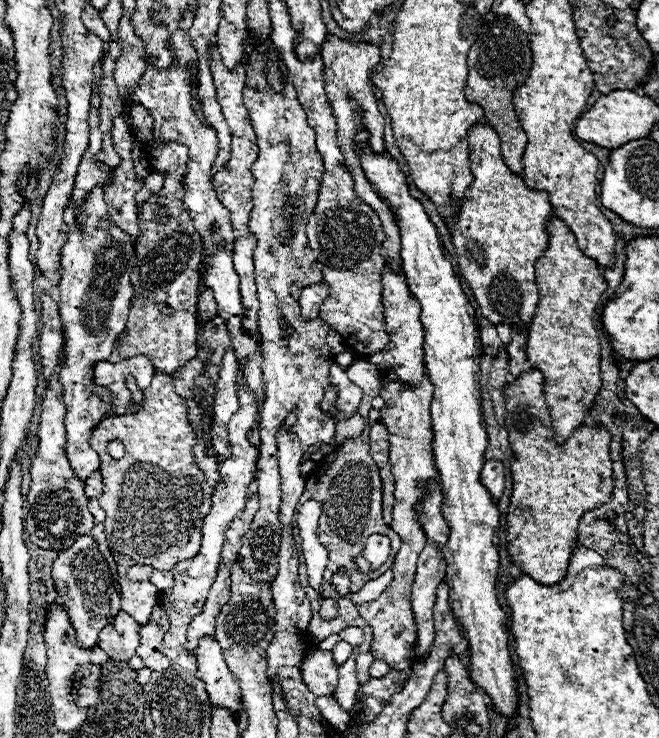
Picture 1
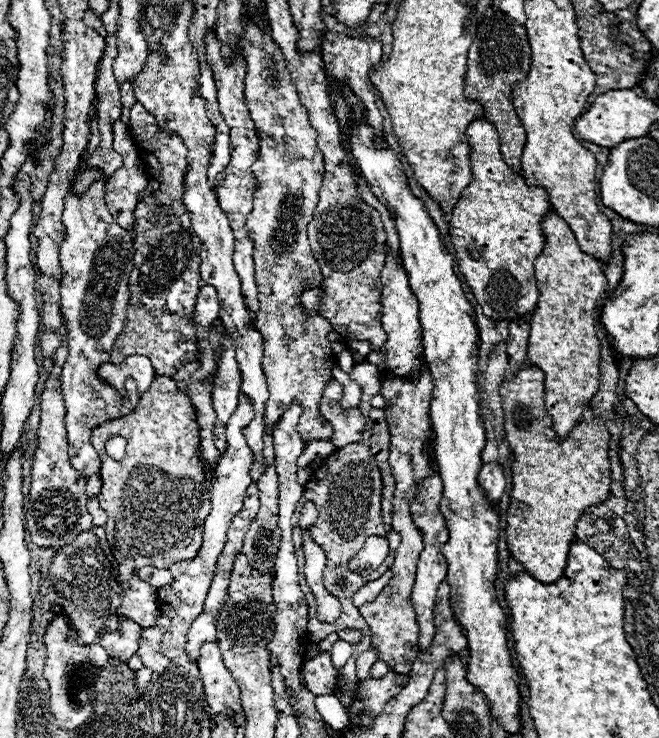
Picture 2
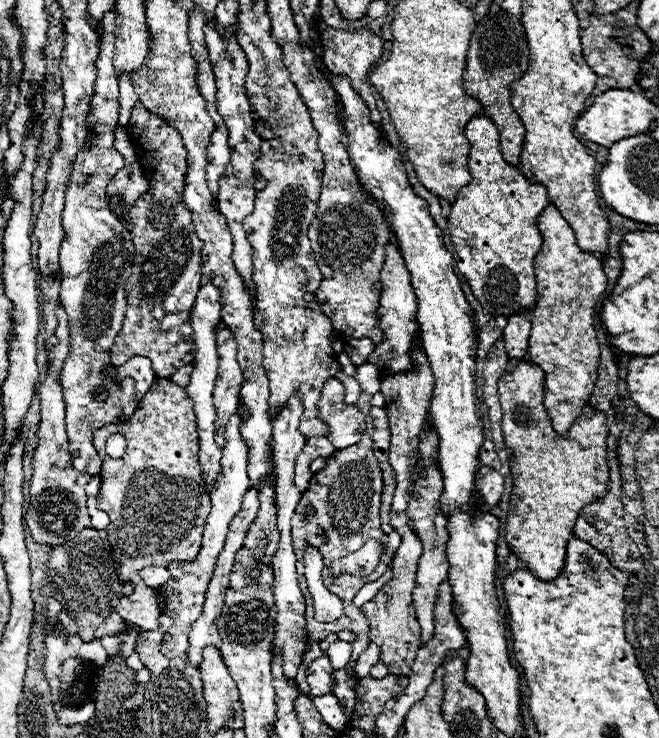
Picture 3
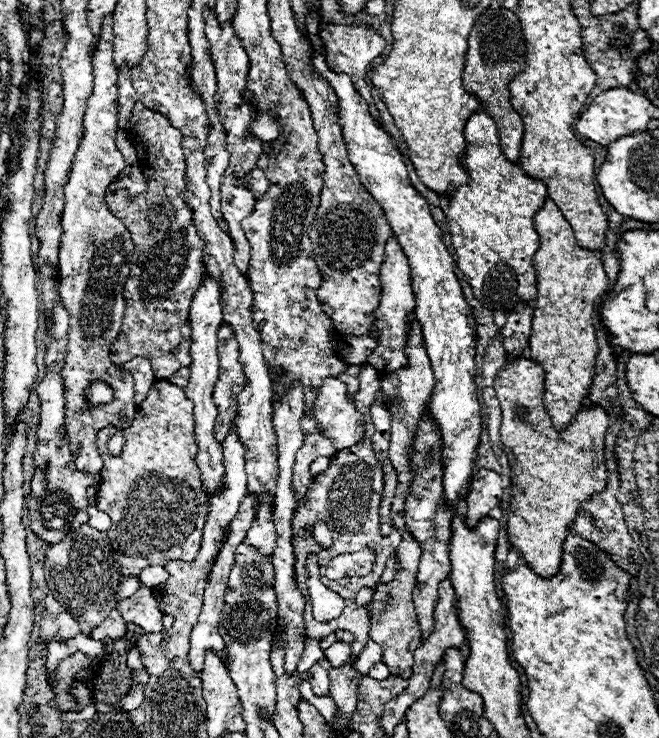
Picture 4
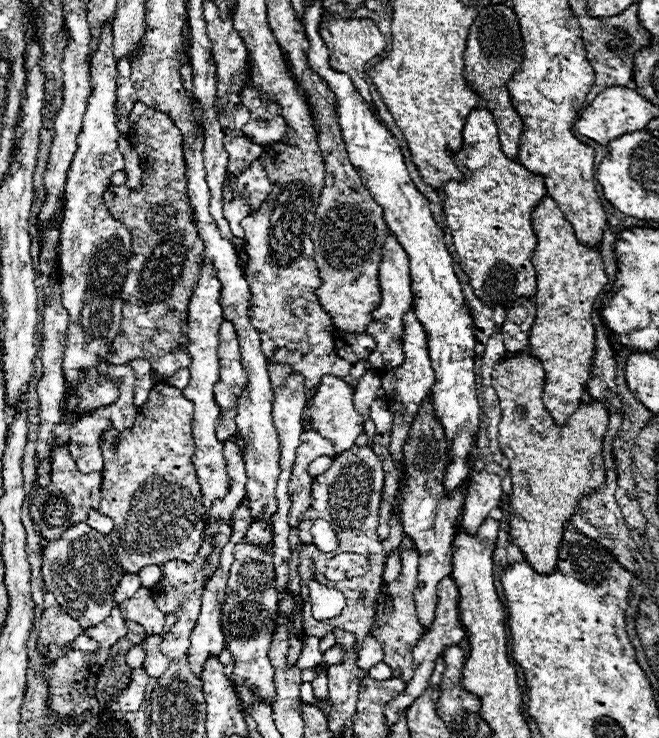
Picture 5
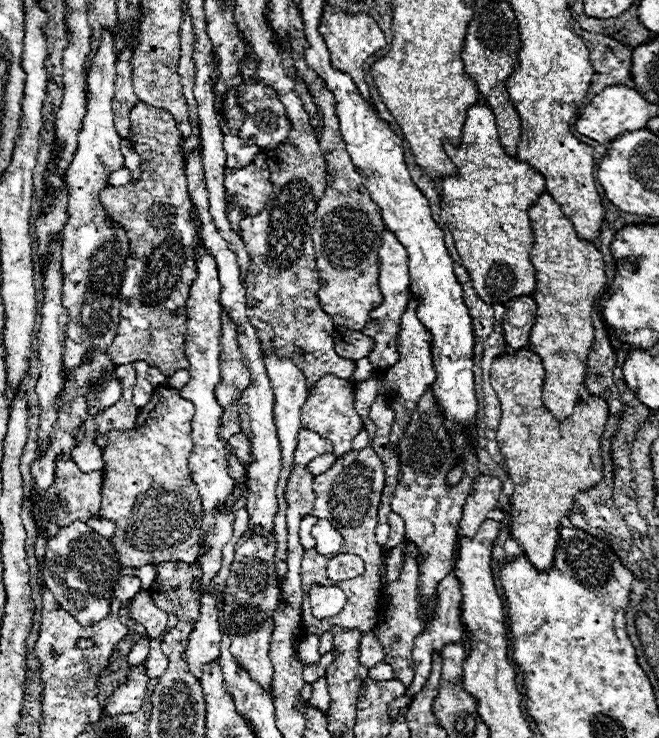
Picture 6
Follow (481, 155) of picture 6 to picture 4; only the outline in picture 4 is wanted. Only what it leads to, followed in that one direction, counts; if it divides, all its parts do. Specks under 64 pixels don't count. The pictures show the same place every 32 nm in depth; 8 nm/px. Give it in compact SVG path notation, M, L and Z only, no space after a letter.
M476 110L466 126L466 152L462 156L462 166L468 172L468 182L462 186L450 186L452 198L448 198L446 220L452 234L452 244L458 254L458 268L464 276L468 276L468 284L472 286L476 298L488 306L488 310L504 310L510 312L518 302L532 302L536 298L536 274L532 266L532 256L540 246L540 238L534 230L534 214L548 198L544 182L530 178L518 164L504 158L500 150L496 122L484 110Z

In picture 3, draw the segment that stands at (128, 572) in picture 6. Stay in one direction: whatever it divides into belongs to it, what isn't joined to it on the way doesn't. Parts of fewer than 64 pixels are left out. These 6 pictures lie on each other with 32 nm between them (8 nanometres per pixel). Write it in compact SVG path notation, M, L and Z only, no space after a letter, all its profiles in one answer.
M148 566L148 568L140 570L140 578L152 588L168 582L168 576L170 576L170 572L166 572L166 568L160 568L160 566Z

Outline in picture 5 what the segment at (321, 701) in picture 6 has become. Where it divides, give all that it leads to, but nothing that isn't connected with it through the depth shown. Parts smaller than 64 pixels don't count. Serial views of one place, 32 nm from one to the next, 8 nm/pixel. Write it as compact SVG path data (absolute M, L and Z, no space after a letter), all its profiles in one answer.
M326 670L322 674L318 674L318 678L312 682L314 688L314 698L316 700L326 700L328 698L328 678L326 678Z

